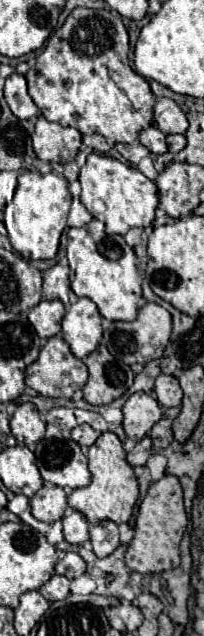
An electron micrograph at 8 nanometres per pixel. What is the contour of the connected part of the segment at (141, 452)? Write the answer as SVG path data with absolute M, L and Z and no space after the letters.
M143 437L143 439L141 439L141 441L139 441L135 447L133 447L133 451L129 451L129 453L127 453L127 463L129 463L131 467L145 465L151 453L153 453L151 439L149 439L149 437Z

